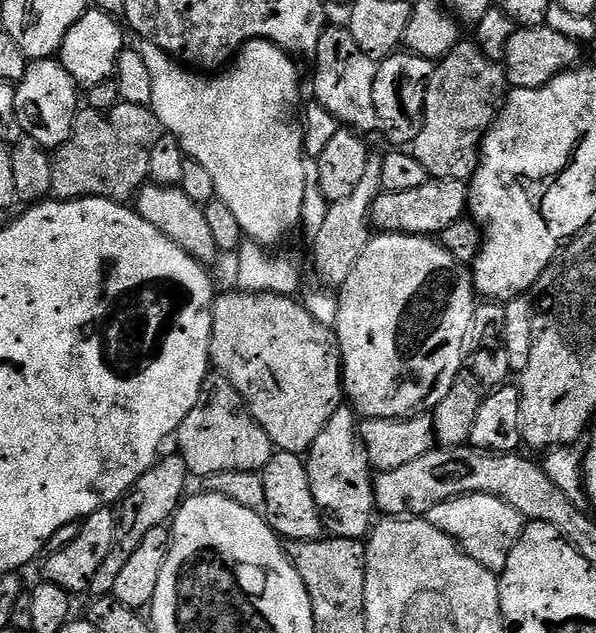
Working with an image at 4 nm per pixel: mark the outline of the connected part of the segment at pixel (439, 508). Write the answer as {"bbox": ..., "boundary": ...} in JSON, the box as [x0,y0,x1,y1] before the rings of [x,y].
{"bbox":[429,495,524,573],"boundary":[[[465,495],[436,505],[429,513],[430,524],[458,542],[462,552],[484,565],[484,569],[500,573],[508,565],[508,557],[522,535],[524,520],[512,505],[491,495]]]}

